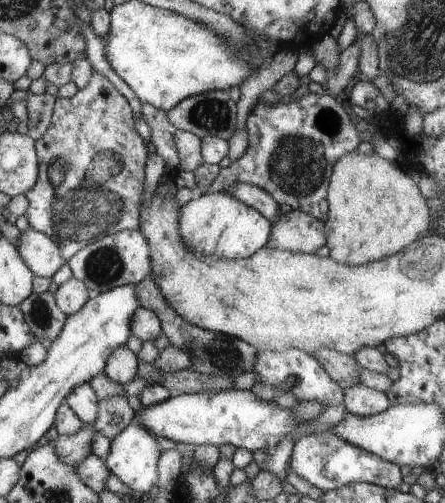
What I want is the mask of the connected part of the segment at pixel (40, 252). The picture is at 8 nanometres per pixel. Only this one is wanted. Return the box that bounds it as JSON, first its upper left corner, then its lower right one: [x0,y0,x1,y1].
[16,228,67,278]

